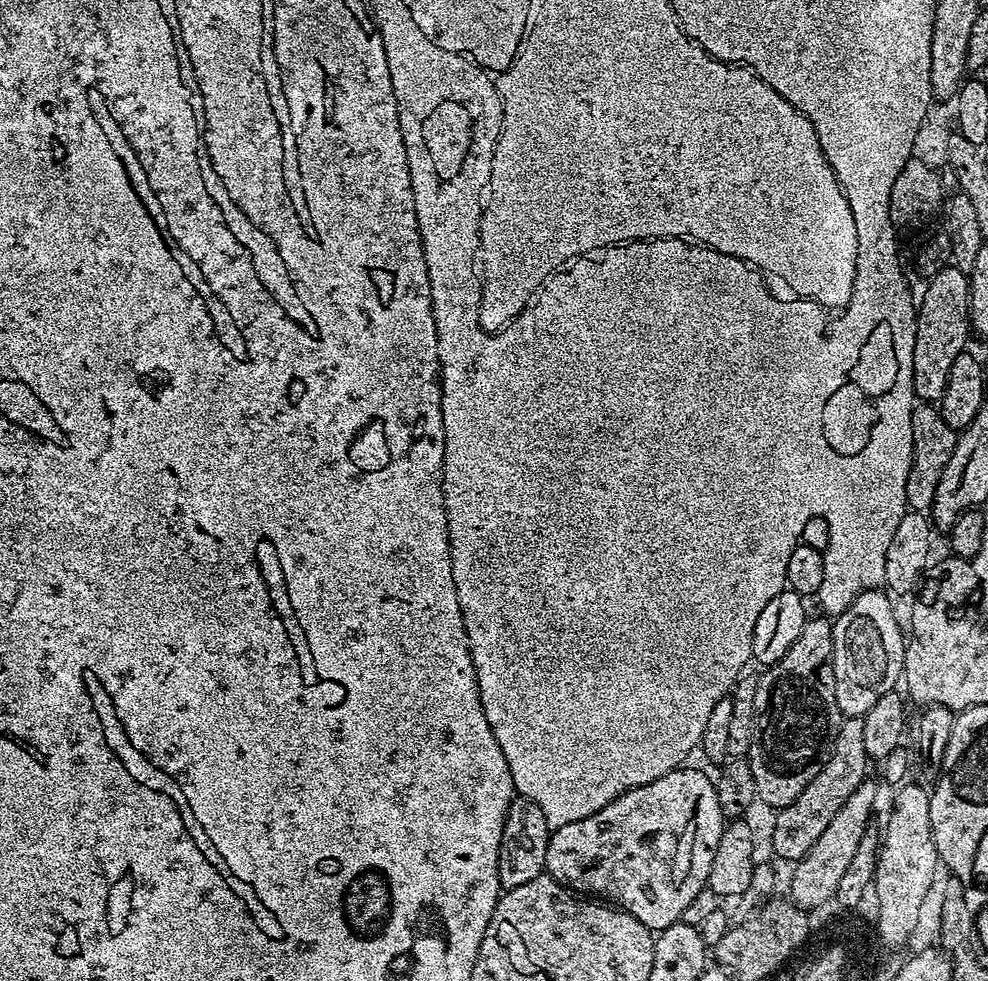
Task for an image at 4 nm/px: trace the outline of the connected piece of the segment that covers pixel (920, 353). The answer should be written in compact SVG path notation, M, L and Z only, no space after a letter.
M951 266L941 267L931 273L932 281L924 288L924 297L919 297L916 310L916 337L914 338L914 366L912 367L912 391L920 402L939 402L950 379L950 366L958 354L969 347L970 325L968 323L968 274Z

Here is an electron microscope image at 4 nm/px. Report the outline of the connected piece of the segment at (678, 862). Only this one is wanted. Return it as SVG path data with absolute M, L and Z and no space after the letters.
M688 767L675 768L654 782L631 788L592 816L555 829L546 846L547 875L577 894L591 894L623 908L653 930L677 923L694 894L701 892L708 883L710 862L714 862L714 850L718 850L726 823L718 806L713 777Z

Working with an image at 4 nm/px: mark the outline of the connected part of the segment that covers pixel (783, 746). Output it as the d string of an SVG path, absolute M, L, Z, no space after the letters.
M823 614L813 615L804 624L798 642L786 650L786 658L763 669L764 677L756 680L754 694L754 726L746 757L750 770L754 774L754 786L759 803L769 804L772 810L790 806L810 786L810 782L822 766L832 757L834 738L838 730L842 713L836 701L836 683L832 669L832 626L833 621Z

